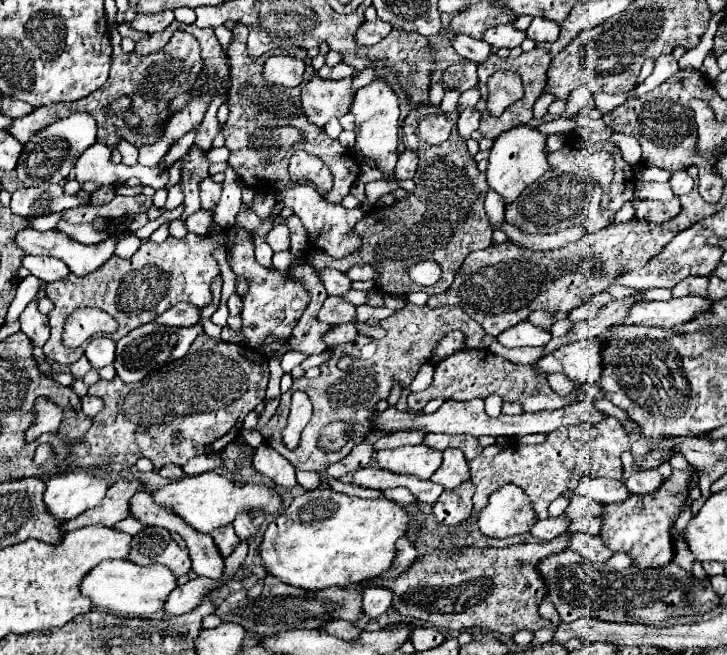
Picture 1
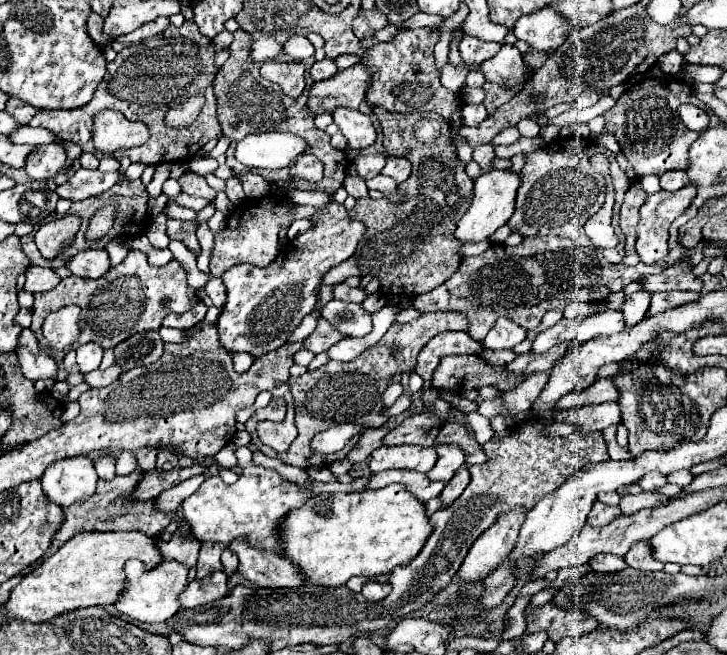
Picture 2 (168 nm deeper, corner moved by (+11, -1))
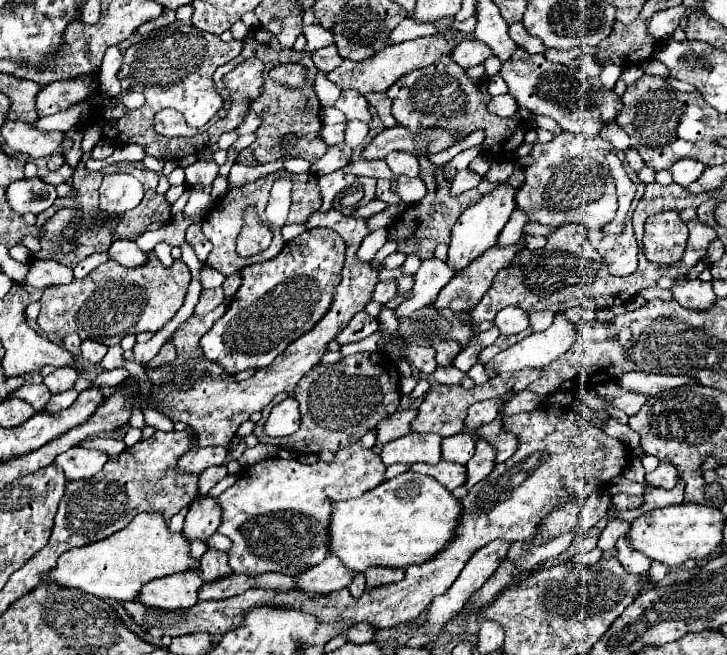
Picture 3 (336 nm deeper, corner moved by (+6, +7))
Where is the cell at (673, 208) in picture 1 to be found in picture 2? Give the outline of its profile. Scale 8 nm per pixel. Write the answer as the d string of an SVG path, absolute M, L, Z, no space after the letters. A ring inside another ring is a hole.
M691 183L685 189L675 193L659 191L647 197L647 203L641 207L641 219L637 229L636 250L641 261L652 264L669 253L669 225L691 205L697 195L697 187Z

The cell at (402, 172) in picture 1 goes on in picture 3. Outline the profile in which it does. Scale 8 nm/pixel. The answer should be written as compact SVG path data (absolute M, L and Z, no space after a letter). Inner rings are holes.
M398 151L398 153L388 153L386 163L394 175L406 175L406 177L416 177L420 167L418 167L418 157L414 153Z

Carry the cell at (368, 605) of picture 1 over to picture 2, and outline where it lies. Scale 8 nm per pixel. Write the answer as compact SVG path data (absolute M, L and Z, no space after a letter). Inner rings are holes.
M365 581L361 593L369 601L381 601L391 593L391 585L389 583L379 583L379 581Z

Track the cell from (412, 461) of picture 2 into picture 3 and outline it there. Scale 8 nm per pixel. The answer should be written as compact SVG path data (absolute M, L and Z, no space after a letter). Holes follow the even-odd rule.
M408 433L402 439L394 439L382 447L382 463L430 463L440 461L440 437L438 435L418 435Z

